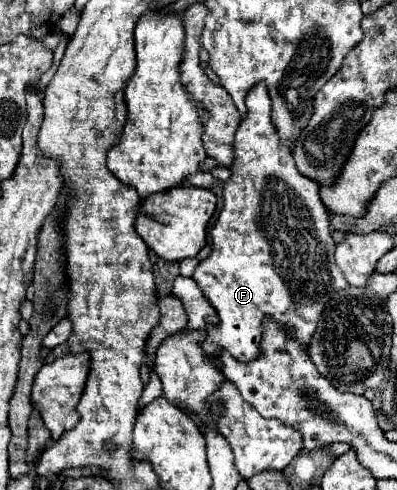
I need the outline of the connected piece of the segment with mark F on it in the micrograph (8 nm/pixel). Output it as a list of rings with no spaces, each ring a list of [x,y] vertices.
[[[257,84],[249,96],[247,96],[247,118],[239,124],[237,128],[237,134],[235,134],[235,162],[231,166],[231,180],[225,182],[225,188],[223,188],[223,200],[225,200],[225,206],[223,206],[223,212],[219,214],[213,230],[211,230],[211,256],[205,258],[203,262],[199,262],[199,266],[195,268],[193,272],[193,280],[199,284],[199,288],[205,292],[207,300],[211,302],[211,306],[215,308],[217,316],[219,316],[219,326],[207,326],[207,340],[203,342],[203,352],[209,360],[217,362],[221,352],[227,350],[235,360],[239,362],[251,362],[255,358],[261,356],[261,332],[263,332],[263,320],[265,318],[271,318],[275,320],[277,324],[283,326],[283,330],[293,336],[303,348],[309,346],[311,342],[311,336],[315,334],[315,328],[317,328],[317,322],[321,318],[321,312],[325,308],[325,304],[329,302],[329,298],[333,296],[333,292],[339,292],[339,290],[345,290],[349,286],[349,282],[345,280],[345,276],[339,272],[337,264],[335,264],[335,242],[333,242],[333,236],[331,236],[331,224],[329,224],[329,212],[327,208],[323,206],[321,198],[319,198],[319,184],[315,184],[313,180],[309,180],[307,176],[301,176],[301,172],[297,170],[295,166],[295,160],[291,156],[291,150],[281,146],[279,144],[279,136],[277,136],[277,130],[273,128],[273,122],[271,122],[271,102],[267,98],[267,90],[265,90],[265,84]]]

